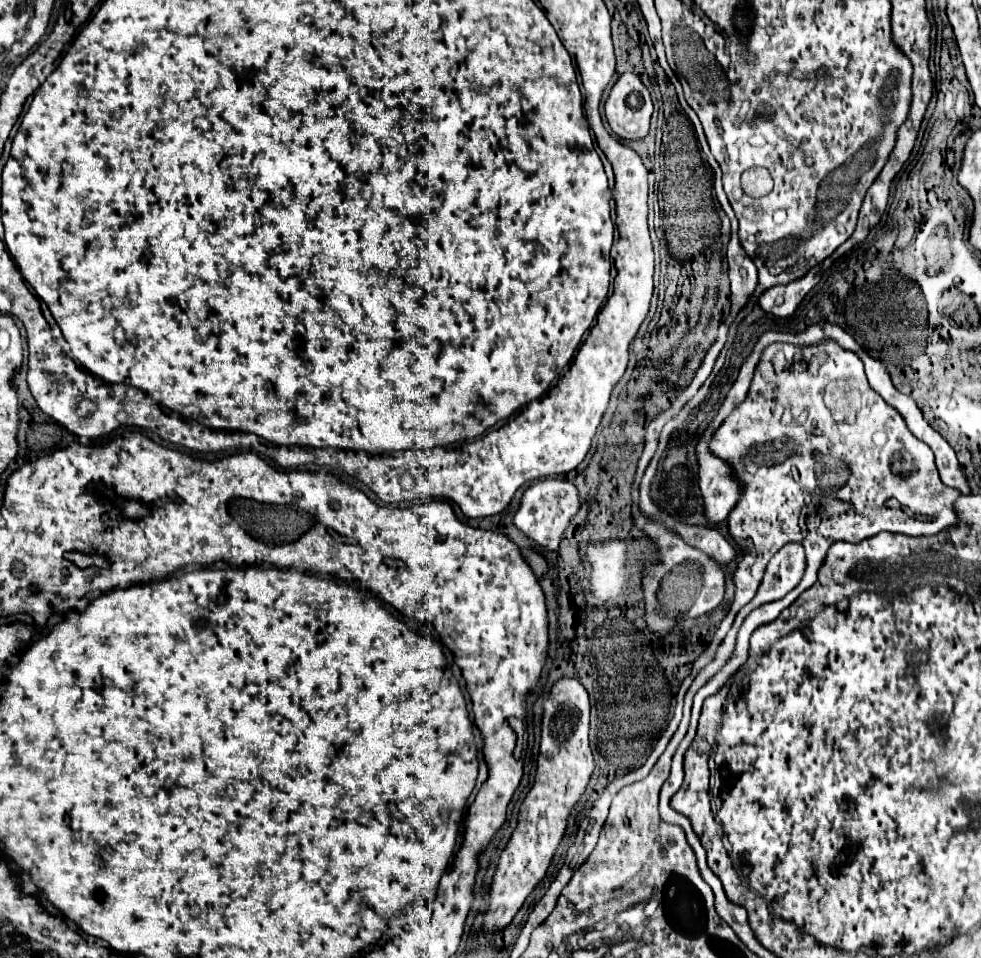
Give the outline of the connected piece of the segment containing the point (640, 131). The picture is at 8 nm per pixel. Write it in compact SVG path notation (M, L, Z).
M623 74L613 84L605 102L605 116L611 130L627 140L647 136L653 102L637 74Z

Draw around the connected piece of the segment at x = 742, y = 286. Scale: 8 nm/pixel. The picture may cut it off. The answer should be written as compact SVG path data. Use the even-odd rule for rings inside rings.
M731 236L727 248L729 262L729 280L731 280L731 302L747 304L757 288L757 268L747 256L745 248L739 242L739 236Z

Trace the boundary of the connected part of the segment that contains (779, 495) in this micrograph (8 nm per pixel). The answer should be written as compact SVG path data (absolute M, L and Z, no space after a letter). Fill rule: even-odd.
M821 342L821 344L817 344L817 346L809 347L809 348L795 346L788 343L775 343L773 344L773 346L769 346L769 348L765 350L765 356L761 356L761 364L759 364L759 366L757 366L757 370L755 370L755 378L753 378L753 382L751 382L751 390L749 390L749 394L753 396L753 414L747 414L747 416L745 416L745 414L741 412L741 406L739 406L739 408L737 408L737 412L731 412L731 416L729 416L729 418L727 418L727 420L725 420L725 422L723 422L723 424L719 426L719 430L715 432L715 436L713 436L713 440L711 440L711 452L713 452L715 456L721 456L723 460L729 460L729 462L733 464L733 468L735 468L735 472L737 472L737 478L739 478L739 480L741 480L741 482L745 484L745 488L747 488L747 490L745 490L745 496L743 496L743 498L739 500L739 504L737 504L737 508L735 508L735 510L733 510L733 512L729 514L729 518L727 518L727 524L729 524L729 534L731 534L731 536L735 538L735 544L739 546L739 550L741 550L741 552L743 552L745 556L743 556L743 560L739 562L739 566L737 566L737 570L735 570L735 574L733 574L733 582L735 582L735 588L737 588L737 590L735 590L735 602L731 604L731 610L729 610L729 614L727 614L727 616L723 618L723 622L721 622L721 626L719 626L719 630L715 632L715 636L713 636L713 642L709 644L709 652L705 652L705 656L701 656L701 658L705 658L705 660L713 660L713 656L715 656L715 652L717 652L717 648L721 646L721 642L723 642L723 638L725 638L725 634L729 632L729 628L731 628L731 624L733 624L733 618L735 618L735 614L737 614L737 612L739 612L739 610L741 610L741 608L743 608L743 606L745 606L745 604L747 604L747 602L749 602L749 600L751 600L751 598L755 596L755 592L757 592L757 588L759 588L759 584L761 584L761 578L763 578L763 574L765 574L765 568L767 568L767 562L769 562L769 560L773 558L773 554L775 554L775 552L777 552L779 548L783 548L783 546L785 546L787 542L793 542L793 540L795 540L795 542L801 542L801 540L803 540L803 534L801 534L801 528L799 528L799 514L801 514L801 508L805 506L805 500L807 500L807 496L809 496L809 502L815 502L815 498L813 498L813 496L809 494L809 490L815 490L815 492L817 492L817 496L819 496L819 500L821 500L821 504L817 504L817 508L815 508L815 512L811 512L811 514L809 514L809 518L807 518L807 526L809 526L809 532L805 534L805 540L803 540L803 546L805 546L805 550L807 550L807 570L805 570L805 576L803 576L803 580L801 580L801 584L799 584L797 588L793 588L793 590L791 590L791 592L789 592L789 594L785 596L785 598L781 598L781 600L777 600L777 602L769 602L769 604L763 604L761 608L757 608L757 610L753 610L753 612L751 612L751 614L749 614L749 616L745 618L745 622L743 622L743 626L741 626L741 630L739 630L739 634L737 634L737 648L735 648L735 654L733 654L733 658L731 658L731 660L729 660L729 662L725 664L725 668L723 668L723 670L721 670L719 674L715 674L715 676L713 676L713 678L711 678L711 680L709 680L709 682L707 682L707 684L705 684L705 686L703 686L703 688L701 688L699 692L697 692L697 694L695 694L695 700L693 700L693 712L691 712L691 716L695 716L695 718L699 718L699 712L701 712L701 706L703 706L703 702L705 702L705 698L707 698L707 696L711 696L711 694L717 694L717 692L719 692L719 690L721 690L721 688L723 688L723 686L727 684L727 680L729 680L731 676L735 676L735 674L737 674L737 672L741 670L741 666L743 666L743 664L747 662L747 658L749 658L749 638L751 638L751 634L753 634L753 630L755 630L755 628L759 628L761 624L769 624L771 620L775 620L775 618L777 618L777 616L781 614L781 610L785 610L787 606L791 606L791 604L793 604L793 600L795 600L795 598L797 598L797 596L799 596L801 592L805 592L807 588L811 588L811 586L813 586L813 582L817 580L817 570L819 570L819 568L823 566L823 562L825 562L825 556L827 556L827 548L829 548L829 546L831 546L833 542L837 542L837 540L847 540L847 542L856 544L861 542L862 540L865 540L866 538L869 538L869 536L875 536L875 534L879 534L879 532L883 532L883 530L887 530L887 532L899 532L899 534L907 534L907 536L931 536L931 534L937 534L937 532L941 532L943 528L949 528L949 526L953 526L953 524L955 524L955 500L957 500L957 498L961 496L961 492L959 492L959 490L955 490L955 488L949 488L949 486L945 486L945 484L941 482L941 478L939 478L939 472L937 472L937 468L935 468L935 460L933 460L933 452L931 452L931 448L929 448L929 446L927 446L925 442L921 442L919 438L915 438L915 436L913 436L913 434L911 434L911 432L909 432L909 430L905 428L905 422L903 422L903 418L901 418L901 414L899 414L899 412L897 412L895 408L891 408L891 406L889 406L889 404L887 404L887 402L885 402L885 400L883 400L883 398L881 398L881 396L879 396L879 394L877 394L877 392L875 392L875 390L873 390L873 388L869 386L869 382L867 382L867 376L865 376L865 372L863 372L863 362L861 362L861 360L859 360L859 358L857 358L857 356L855 356L855 354L853 354L853 352L850 350L843 350L843 348L839 348L837 344L833 344L833 342ZM779 351L782 351L783 354L785 354L785 358L789 358L789 370L785 369L777 373L775 372L775 366L773 366L773 358L777 356L777 353ZM839 462L845 462L845 464L847 464L847 470L843 470L843 477L845 476L845 478L843 478L843 482L837 483L837 485L834 485L833 483L829 483L829 480L827 482L823 482L823 480L825 480L825 474L827 474L827 472L831 472L831 470L837 470L837 468L841 468L841 464L839 464ZM793 466L795 466L795 468L799 470L799 474L801 474L801 470L807 470L807 472L809 472L809 476L805 476L805 478L801 478L801 480L797 482L797 480L793 478L793 472L791 472L791 468L793 468ZM891 498L895 498L895 500L899 500L899 504L901 504L901 506L905 506L905 508L909 508L909 510L911 510L913 514L903 514L903 510L895 510L895 508L887 508L887 500L891 500Z

